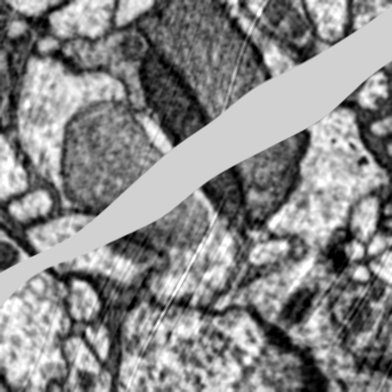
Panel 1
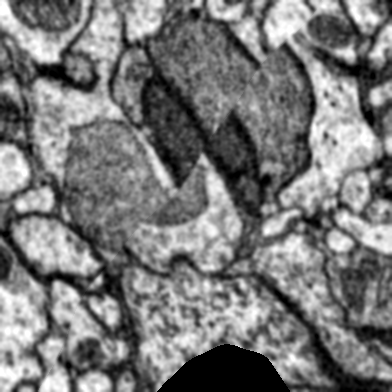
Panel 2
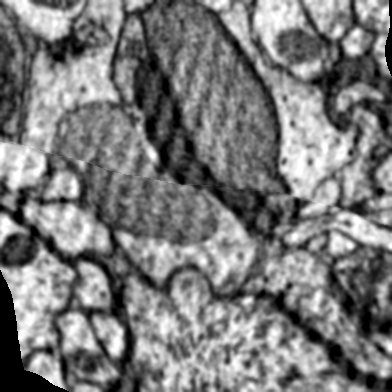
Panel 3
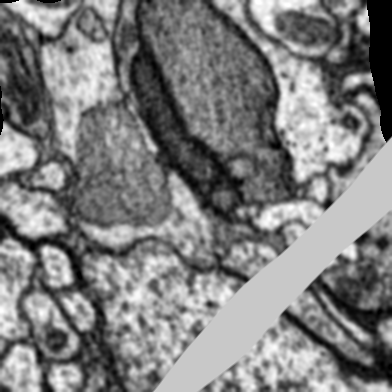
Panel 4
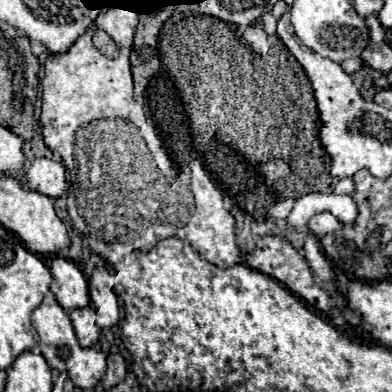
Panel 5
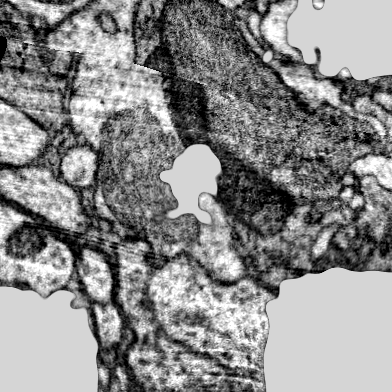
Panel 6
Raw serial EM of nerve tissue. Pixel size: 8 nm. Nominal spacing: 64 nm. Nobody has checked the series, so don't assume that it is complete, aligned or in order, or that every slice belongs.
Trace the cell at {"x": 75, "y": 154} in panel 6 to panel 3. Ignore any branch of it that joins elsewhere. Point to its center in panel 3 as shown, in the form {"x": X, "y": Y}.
{"x": 64, "y": 186}

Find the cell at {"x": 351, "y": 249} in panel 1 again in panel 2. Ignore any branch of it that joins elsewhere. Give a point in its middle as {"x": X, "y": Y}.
{"x": 384, "y": 238}

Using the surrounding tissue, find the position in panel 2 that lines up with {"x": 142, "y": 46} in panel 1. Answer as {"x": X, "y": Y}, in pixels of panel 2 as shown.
{"x": 143, "y": 74}

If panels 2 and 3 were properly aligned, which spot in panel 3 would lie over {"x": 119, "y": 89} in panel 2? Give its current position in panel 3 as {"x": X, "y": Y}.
{"x": 114, "y": 72}

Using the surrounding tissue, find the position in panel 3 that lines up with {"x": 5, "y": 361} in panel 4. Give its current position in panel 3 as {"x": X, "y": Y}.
{"x": 29, "y": 361}

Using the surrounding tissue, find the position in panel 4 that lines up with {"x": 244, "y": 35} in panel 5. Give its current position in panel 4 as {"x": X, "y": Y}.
{"x": 217, "y": 1}

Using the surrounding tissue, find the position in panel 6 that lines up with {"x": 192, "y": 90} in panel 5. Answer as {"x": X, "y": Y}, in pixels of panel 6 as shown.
{"x": 184, "y": 71}

